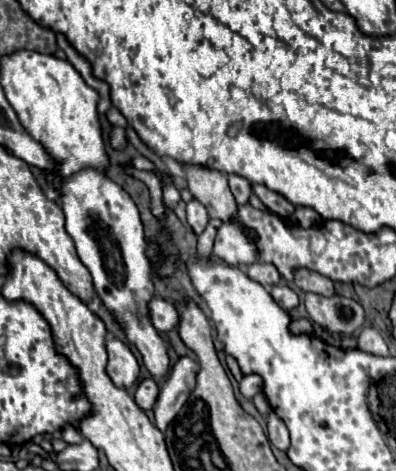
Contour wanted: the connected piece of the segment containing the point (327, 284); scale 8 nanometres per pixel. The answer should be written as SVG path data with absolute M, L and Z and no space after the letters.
M306 268L296 270L294 282L296 282L296 286L302 288L304 292L316 292L316 294L322 294L322 296L334 296L334 294L336 294L332 280L320 276L318 272L306 270Z

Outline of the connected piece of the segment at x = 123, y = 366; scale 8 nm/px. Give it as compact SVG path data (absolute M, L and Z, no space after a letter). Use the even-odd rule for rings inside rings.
M118 338L106 342L108 348L108 376L112 382L120 388L130 388L138 382L140 376L140 364L134 356L134 352Z

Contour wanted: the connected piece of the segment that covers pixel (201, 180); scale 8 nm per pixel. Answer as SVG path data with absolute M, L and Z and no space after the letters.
M184 164L184 172L188 190L198 202L206 206L210 218L220 218L226 222L236 214L238 204L228 188L226 174L196 164Z

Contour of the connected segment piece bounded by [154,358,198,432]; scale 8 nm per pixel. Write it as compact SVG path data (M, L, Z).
M180 358L172 368L154 406L154 420L160 432L166 432L168 424L176 418L178 410L184 406L188 394L196 384L196 374L198 364L192 358Z

